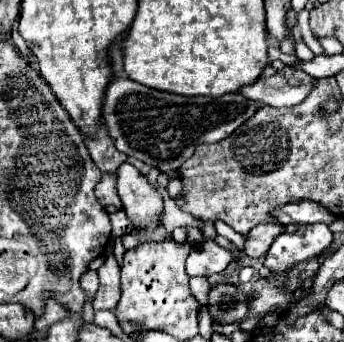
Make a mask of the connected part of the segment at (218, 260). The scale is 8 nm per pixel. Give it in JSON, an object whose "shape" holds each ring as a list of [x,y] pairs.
{"shape":[[[202,241],[192,247],[186,259],[188,275],[212,275],[224,271],[234,261],[232,253],[216,245],[214,241]]]}

